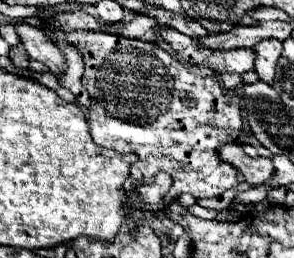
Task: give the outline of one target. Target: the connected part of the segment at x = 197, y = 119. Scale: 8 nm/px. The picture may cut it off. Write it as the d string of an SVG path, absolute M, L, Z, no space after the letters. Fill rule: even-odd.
M73 31L63 39L83 55L83 79L91 95L87 121L93 141L121 155L137 157L131 165L131 177L125 183L131 207L161 211L177 195L189 193L195 199L207 199L219 197L237 185L235 169L215 157L219 145L235 143L243 125L235 91L223 91L213 77L193 75L155 43L101 31ZM159 171L169 173L175 187L171 187L159 205L143 205L135 185L149 183Z

